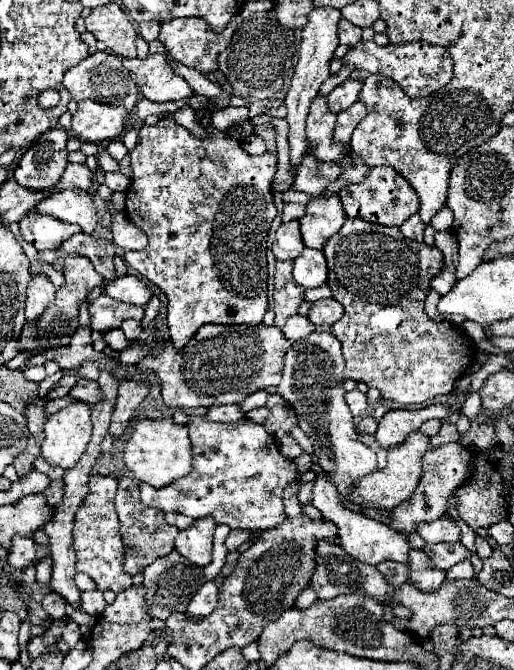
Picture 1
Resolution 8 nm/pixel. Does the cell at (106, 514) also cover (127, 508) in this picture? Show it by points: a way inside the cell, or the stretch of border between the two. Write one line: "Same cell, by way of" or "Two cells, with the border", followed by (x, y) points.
Two cells, with the border (119, 480), (118, 490), (115, 496), (115, 504), (117, 514), (120, 520), (122, 539), (125, 545), (125, 550), (127, 552)

